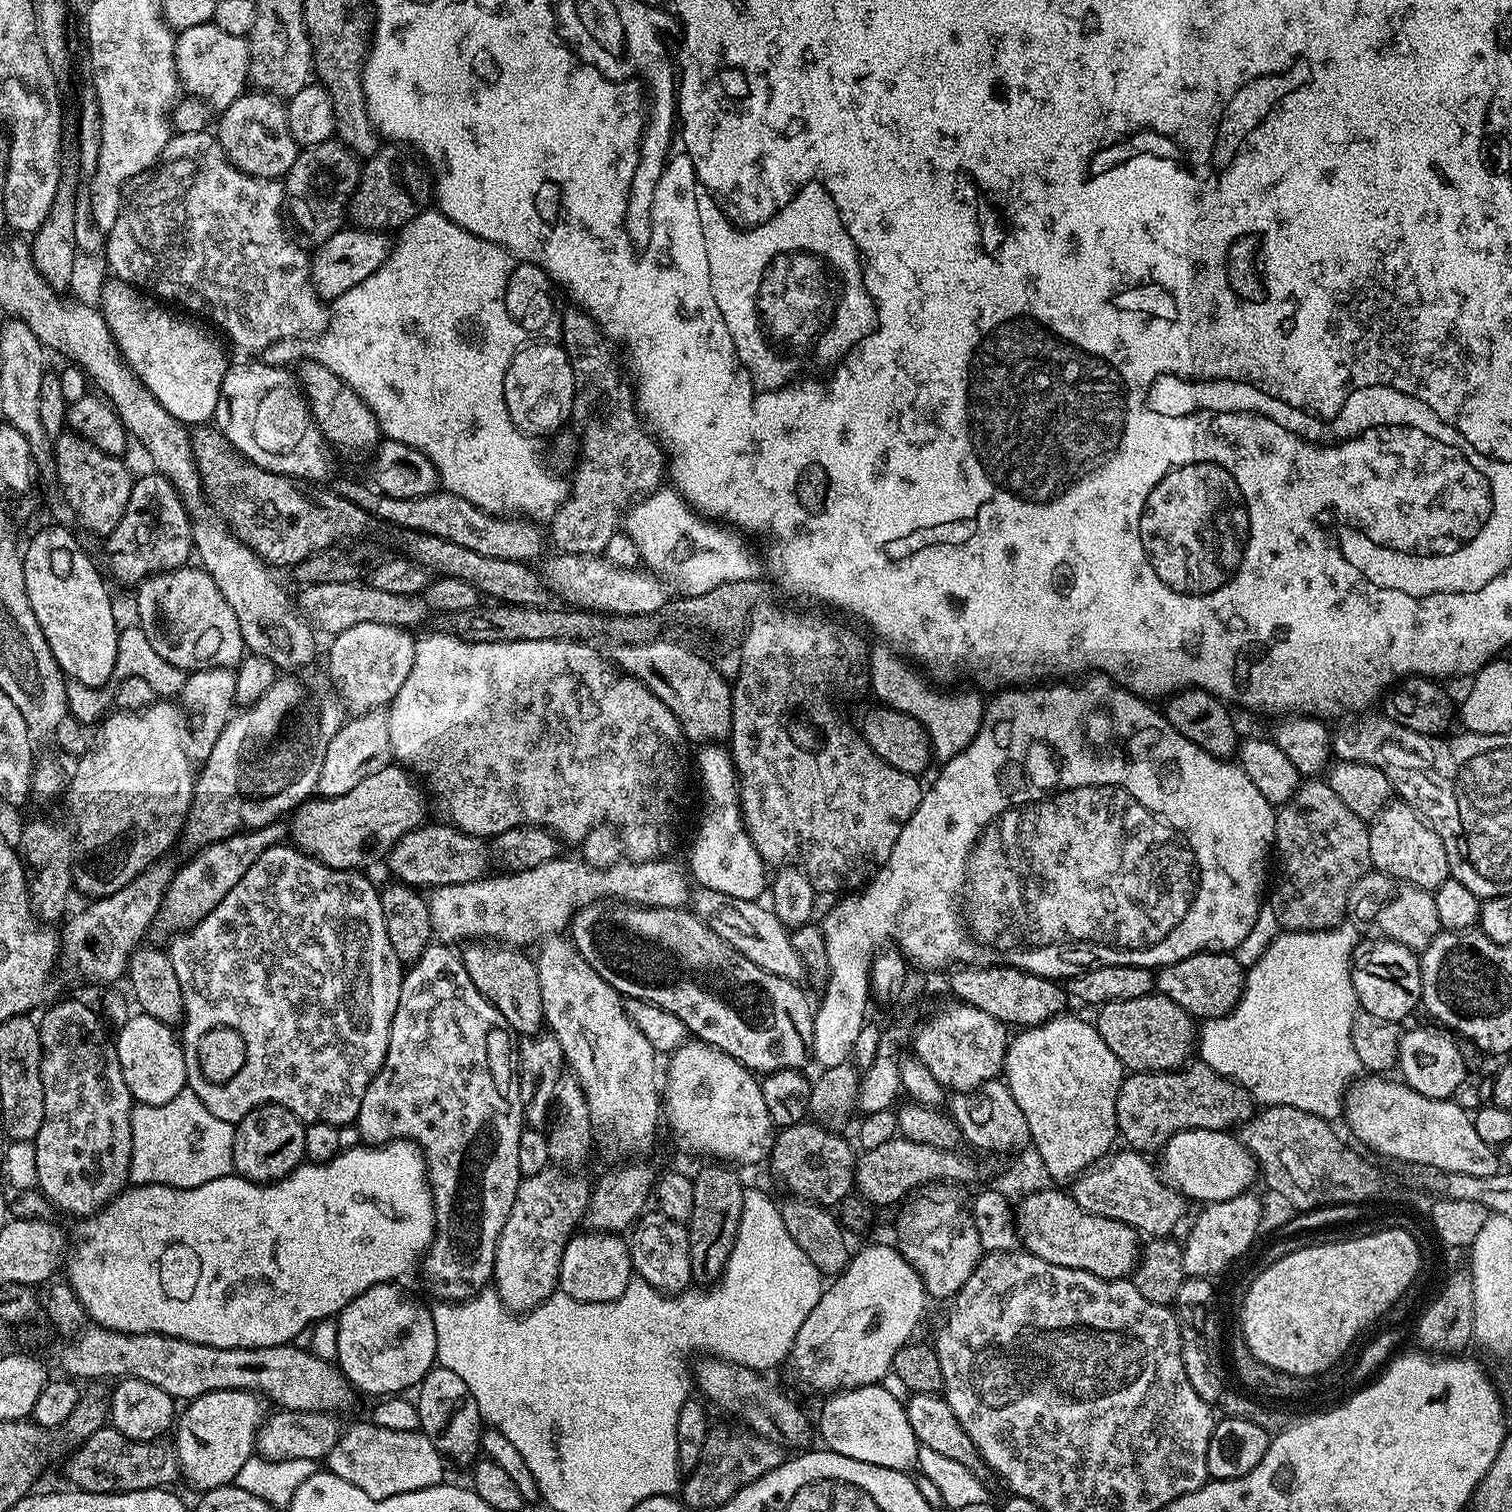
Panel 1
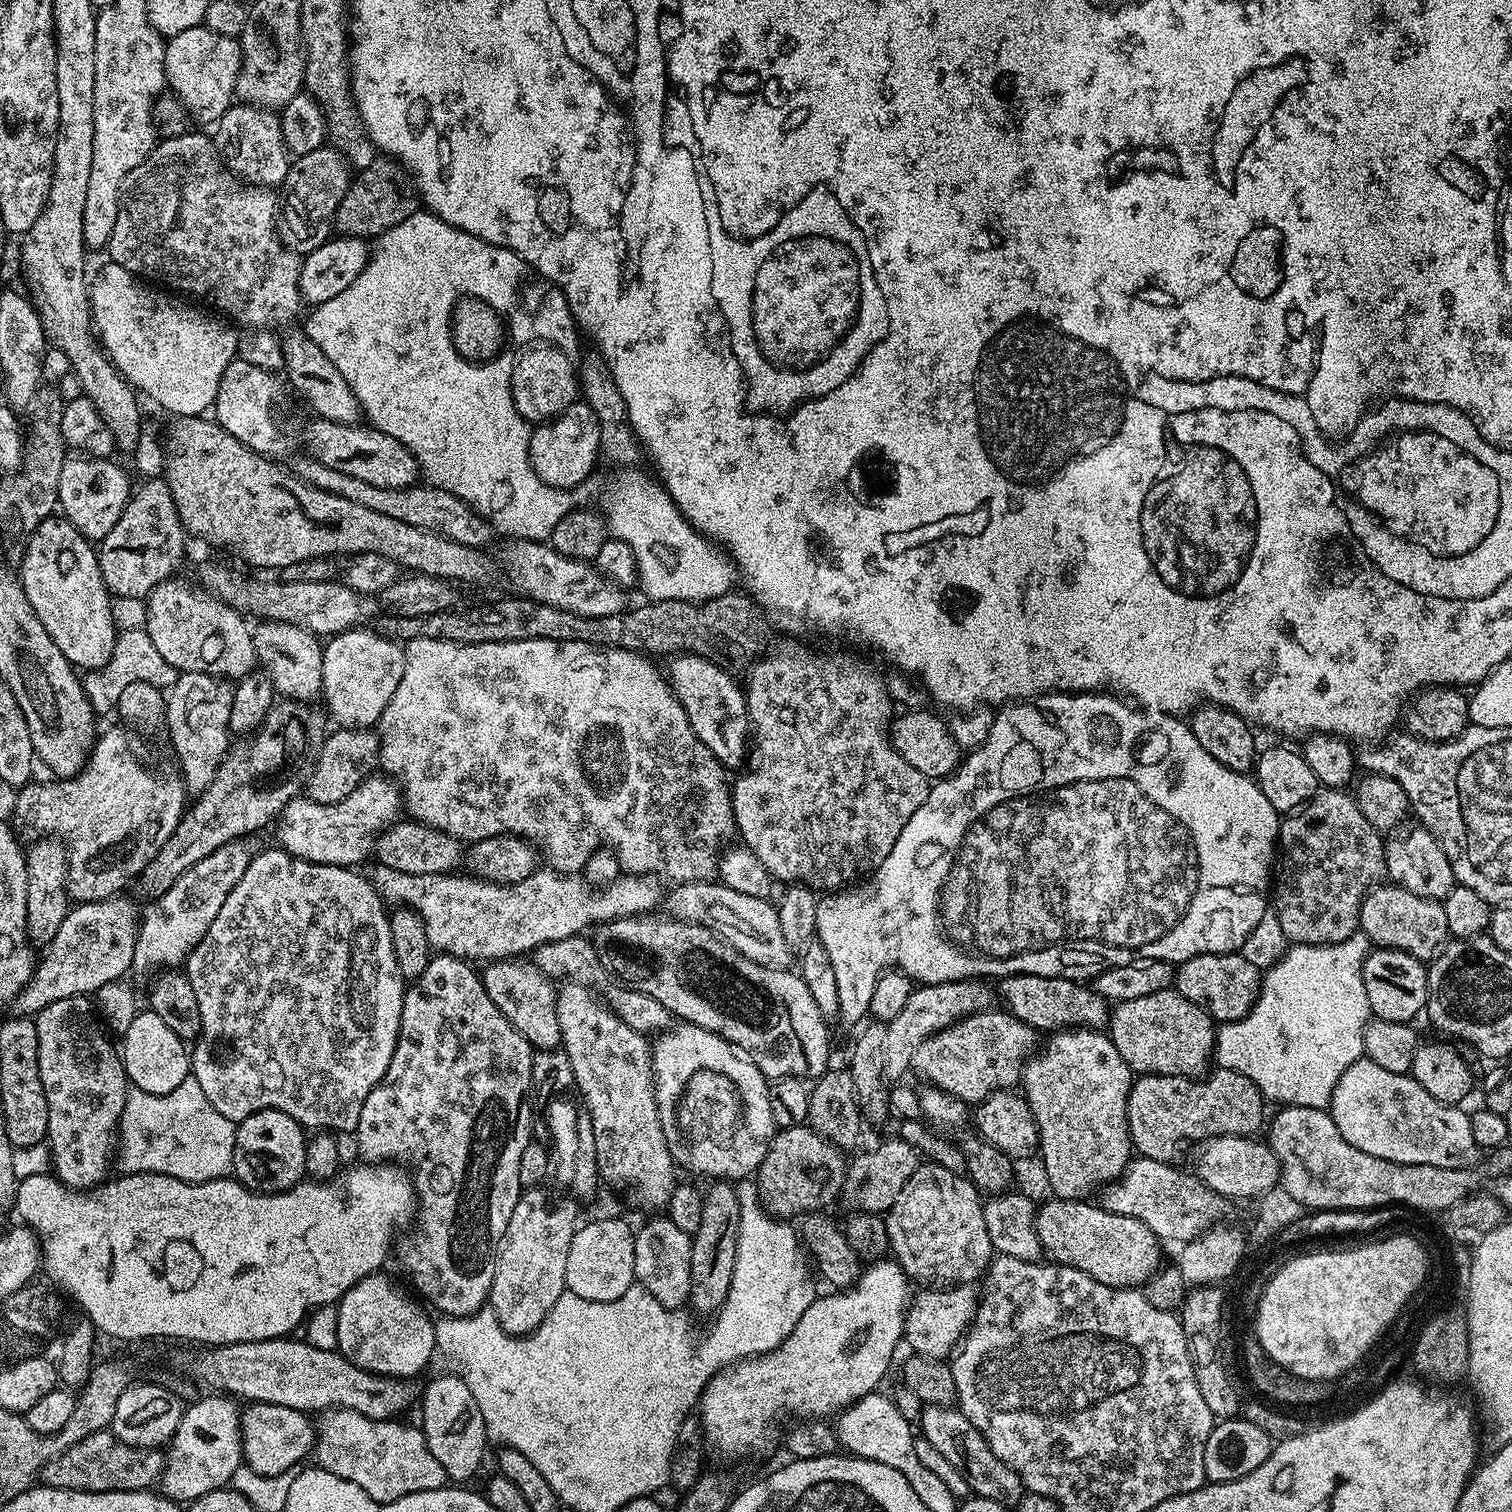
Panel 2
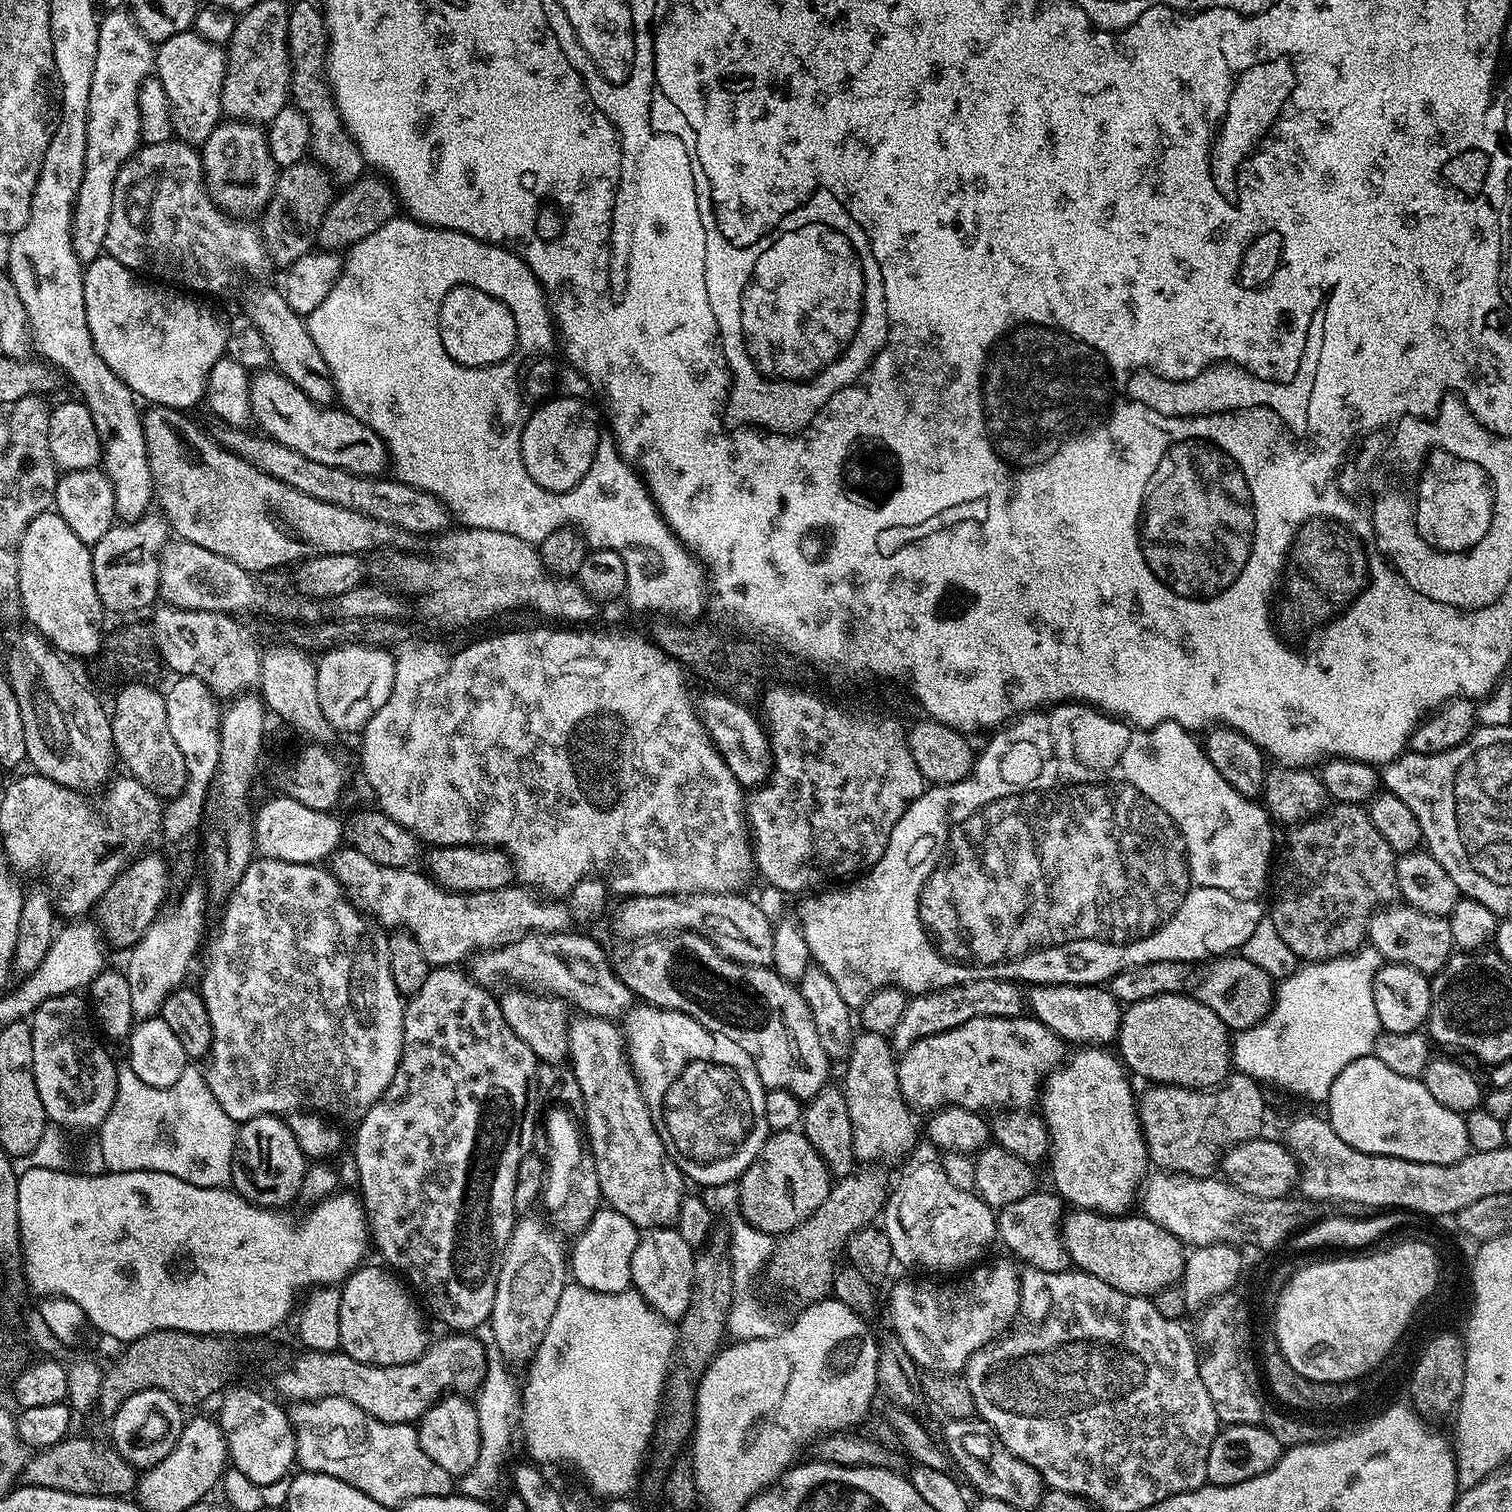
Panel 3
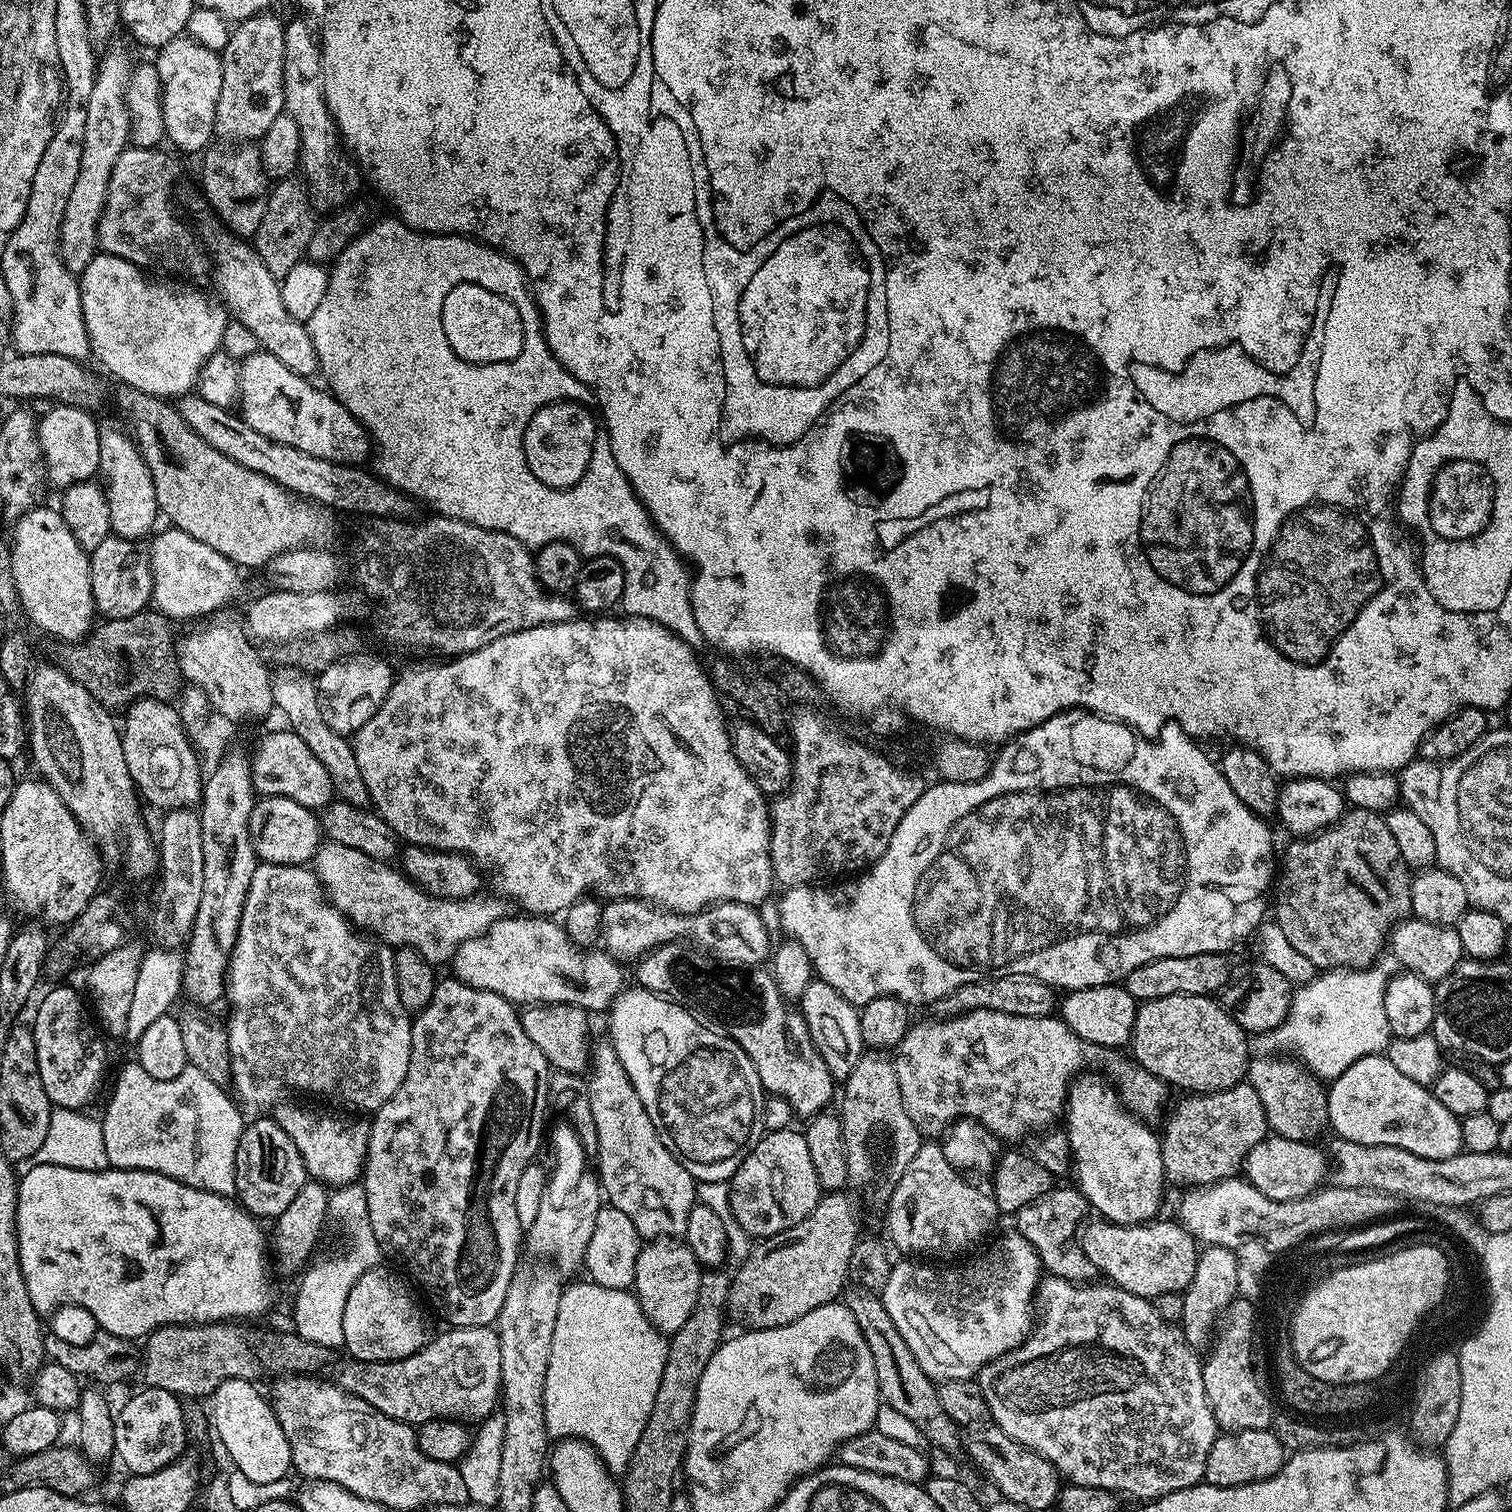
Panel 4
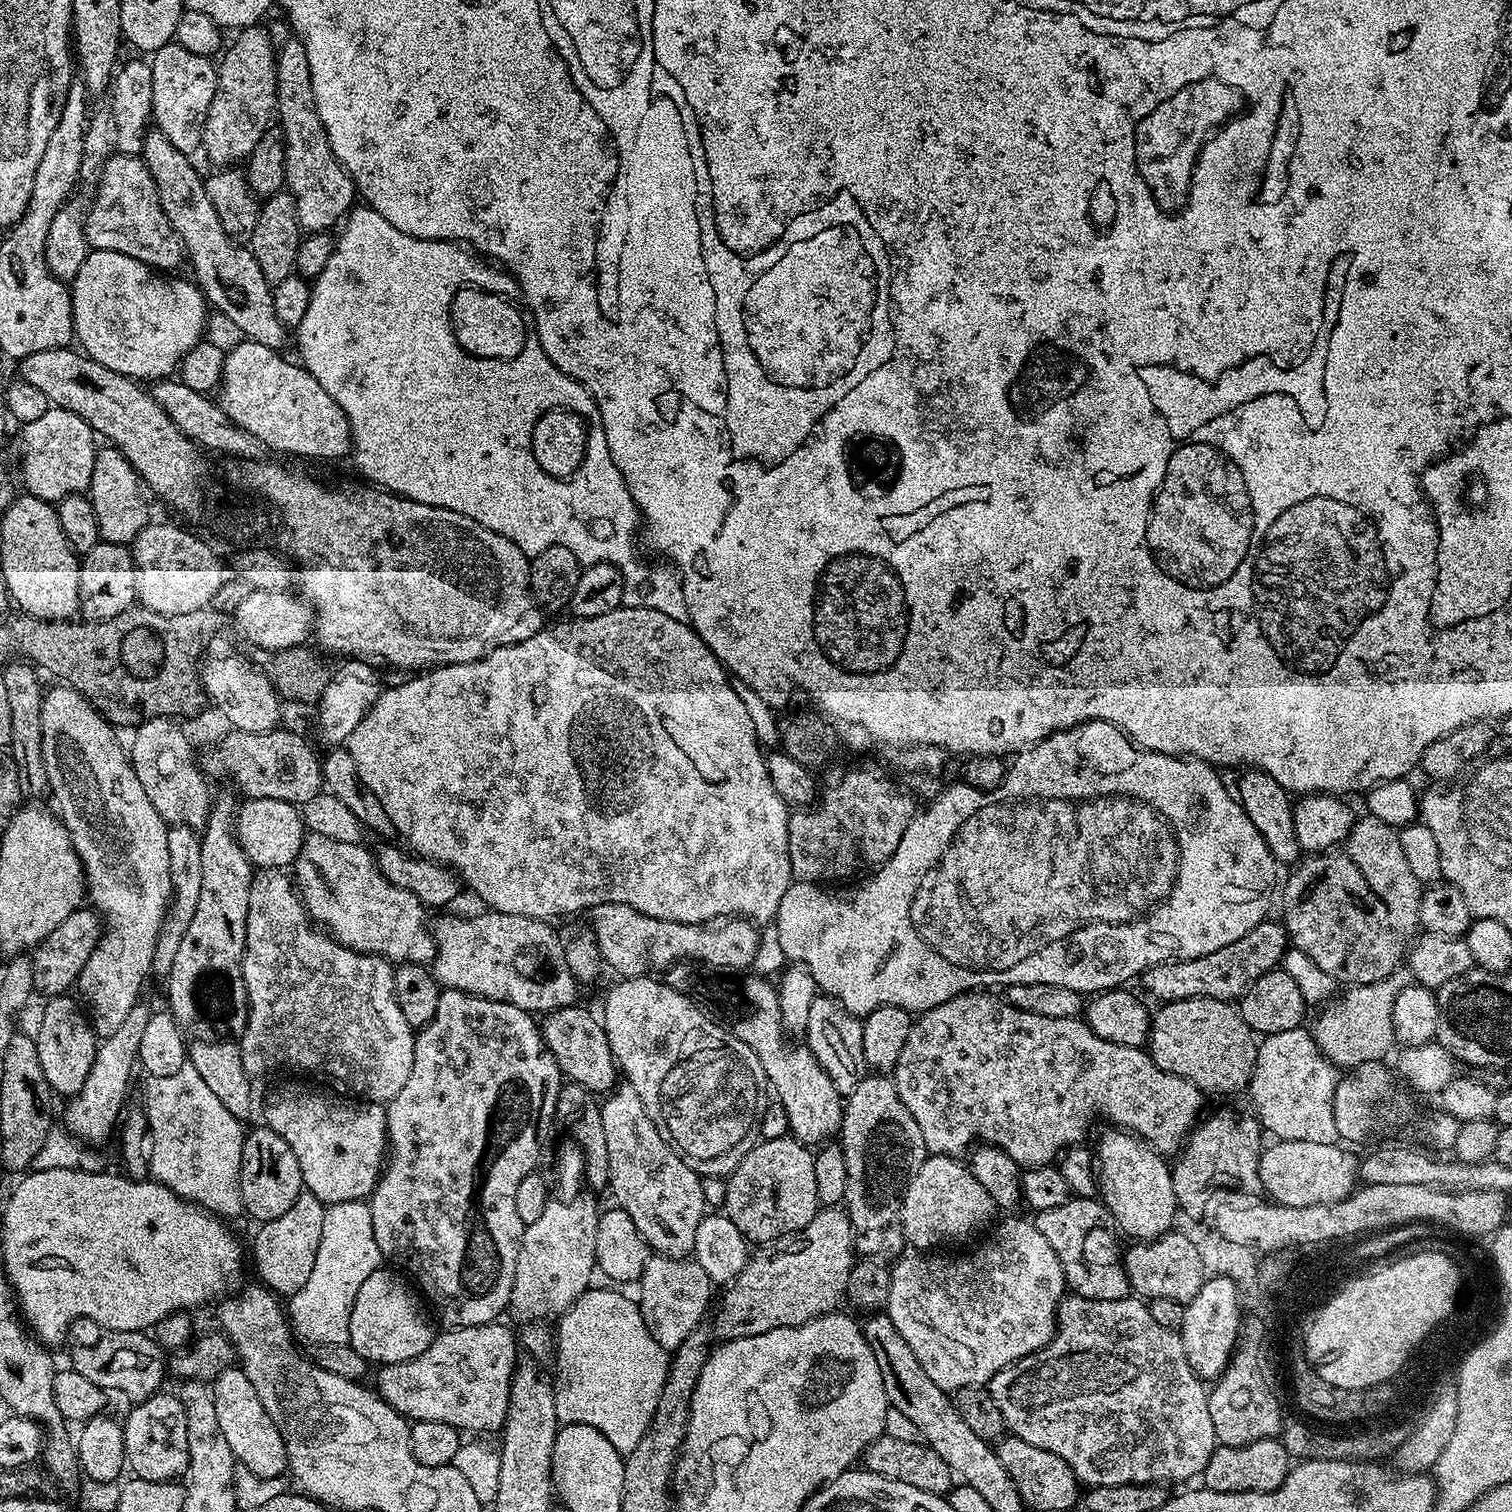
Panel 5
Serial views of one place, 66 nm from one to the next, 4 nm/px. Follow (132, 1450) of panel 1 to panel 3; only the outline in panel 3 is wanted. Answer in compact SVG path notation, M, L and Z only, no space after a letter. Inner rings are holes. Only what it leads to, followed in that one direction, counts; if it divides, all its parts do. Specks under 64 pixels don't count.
M69 1435L68 1439L59 1440L57 1444L51 1444L49 1448L41 1448L29 1455L19 1483L87 1496L124 1498L135 1493L138 1469L118 1451L115 1444L107 1439L91 1440L88 1436L76 1435Z

